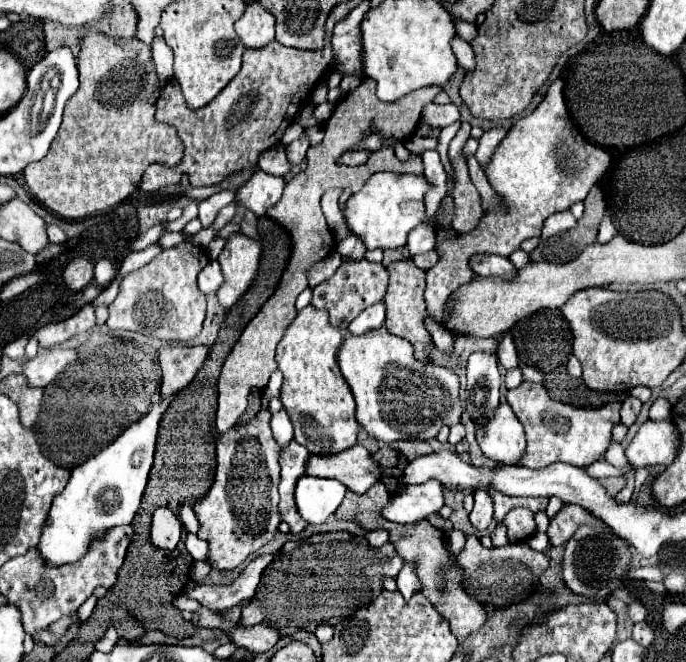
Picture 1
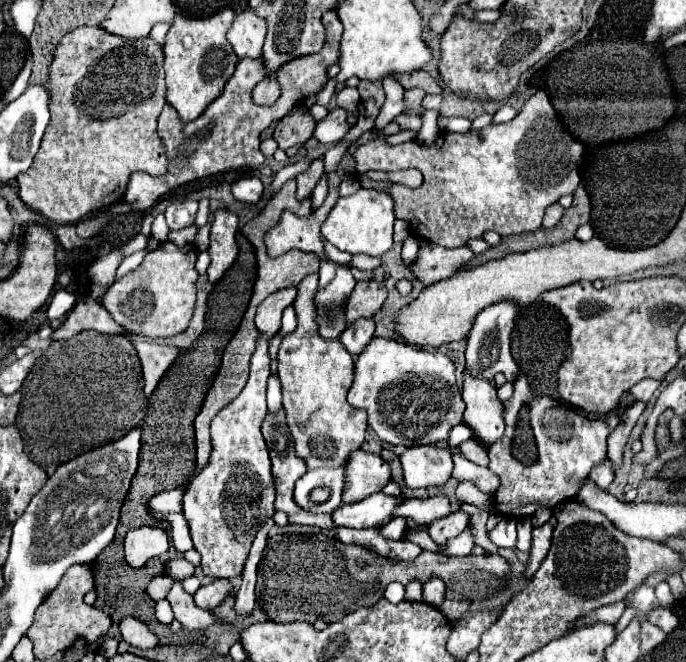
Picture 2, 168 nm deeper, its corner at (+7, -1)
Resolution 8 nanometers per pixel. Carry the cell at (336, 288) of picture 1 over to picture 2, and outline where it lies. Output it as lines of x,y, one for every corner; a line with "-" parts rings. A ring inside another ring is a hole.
374,280
370,282
358,282
352,296
350,296
350,304
346,306
346,320
350,320
350,324
358,318
368,318
374,316
386,302
386,286
382,290
382,286

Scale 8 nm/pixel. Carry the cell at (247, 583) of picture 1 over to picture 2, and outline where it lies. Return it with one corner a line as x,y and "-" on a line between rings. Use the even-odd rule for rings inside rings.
216,580
216,582
208,584
208,586
200,586
200,588
196,590
196,594
194,594
194,604
196,604
198,608
212,610
212,608
216,608
224,598
230,596
230,590
232,590
232,586
230,586
228,580

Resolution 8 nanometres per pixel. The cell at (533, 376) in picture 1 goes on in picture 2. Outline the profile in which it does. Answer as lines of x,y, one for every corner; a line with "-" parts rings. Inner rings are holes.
500,300
486,306
482,312
476,314
470,334
466,338
466,364
478,376
492,380
495,374
503,373
507,381
513,382
519,375
519,368
510,354
510,340
514,330
514,318
518,314
518,302
514,300

